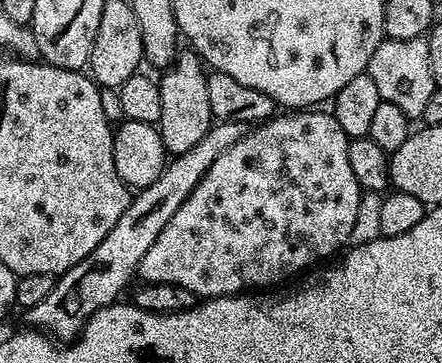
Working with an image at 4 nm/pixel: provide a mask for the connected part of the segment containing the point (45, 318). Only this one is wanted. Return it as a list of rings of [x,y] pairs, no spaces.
[[[213,121],[208,134],[194,144],[187,152],[175,155],[165,165],[162,176],[154,180],[154,184],[143,187],[140,194],[131,199],[118,219],[118,224],[106,232],[102,244],[86,256],[74,268],[70,268],[66,273],[56,278],[56,286],[50,288],[50,292],[34,308],[26,311],[28,317],[27,325],[35,328],[49,336],[57,343],[68,344],[79,338],[80,333],[84,331],[84,325],[90,320],[94,312],[98,312],[103,306],[111,306],[113,302],[121,297],[120,294],[128,286],[131,278],[137,277],[142,256],[150,252],[150,244],[158,240],[162,228],[170,224],[174,212],[182,208],[182,204],[194,192],[198,180],[206,176],[210,164],[222,156],[230,144],[234,144],[240,137],[246,133],[246,126],[243,122],[217,122]]]

